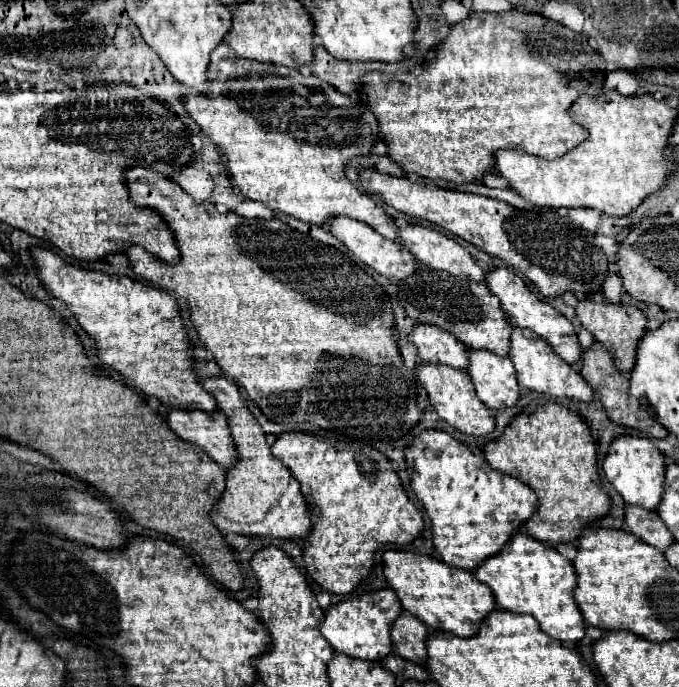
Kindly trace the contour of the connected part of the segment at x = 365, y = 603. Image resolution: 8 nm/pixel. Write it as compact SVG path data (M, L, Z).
M383 588L365 594L353 594L347 600L329 606L323 612L319 630L327 638L327 642L333 648L337 648L335 652L363 660L381 660L383 656L391 654L389 628L399 614L401 614L401 604L395 592L391 588Z

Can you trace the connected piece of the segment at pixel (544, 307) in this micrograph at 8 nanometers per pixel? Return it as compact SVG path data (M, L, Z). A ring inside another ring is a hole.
M491 268L485 274L485 284L501 300L501 310L505 312L509 324L533 330L537 336L547 340L547 344L553 348L553 352L559 354L563 360L567 360L567 364L577 364L581 360L581 346L577 342L577 334L575 334L573 324L559 310L555 310L551 304L547 304L539 296L535 296L527 288L527 284L523 282L521 276L517 276L509 268Z

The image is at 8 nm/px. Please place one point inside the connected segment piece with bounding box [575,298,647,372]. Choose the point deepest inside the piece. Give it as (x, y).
(618, 327)

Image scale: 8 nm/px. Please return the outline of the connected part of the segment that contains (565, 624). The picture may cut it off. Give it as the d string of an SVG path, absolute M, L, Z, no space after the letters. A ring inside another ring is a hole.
M523 532L511 536L499 554L483 560L473 574L479 582L491 586L495 604L509 612L531 614L541 630L557 640L581 640L585 634L583 616L573 600L575 570L571 560L563 558L551 544L543 544Z

